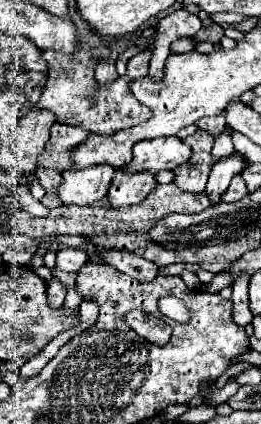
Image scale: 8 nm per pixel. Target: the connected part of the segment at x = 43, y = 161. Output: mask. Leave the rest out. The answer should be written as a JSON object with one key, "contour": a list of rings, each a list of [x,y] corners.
{"contour":[[[55,122],[49,130],[49,140],[45,144],[45,152],[37,160],[37,168],[53,168],[53,170],[67,170],[71,168],[73,160],[69,158],[69,150],[81,144],[89,132],[79,126],[67,126]]]}

